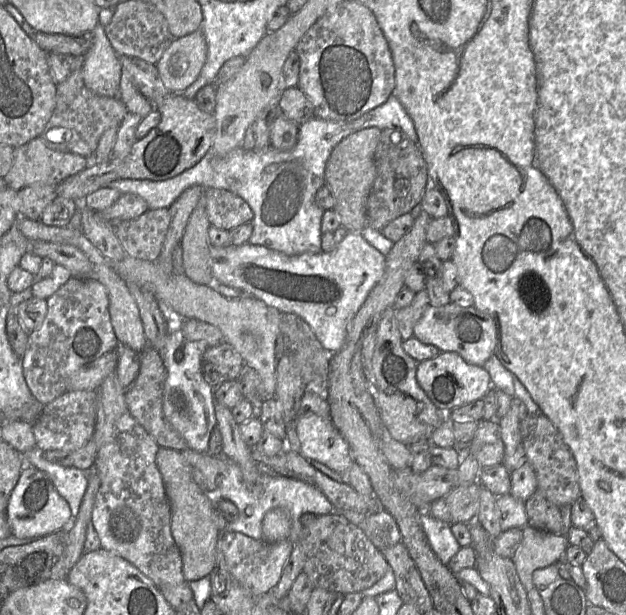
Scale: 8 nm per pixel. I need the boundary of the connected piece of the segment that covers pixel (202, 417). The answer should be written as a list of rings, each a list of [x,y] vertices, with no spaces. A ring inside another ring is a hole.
[[[176,319],[168,324],[163,363],[166,377],[163,385],[162,406],[166,420],[185,440],[187,448],[198,453],[206,453],[212,430],[216,426],[214,409],[214,389],[204,380],[201,372],[201,357],[207,345],[199,341],[188,341],[181,329],[176,325]]]

